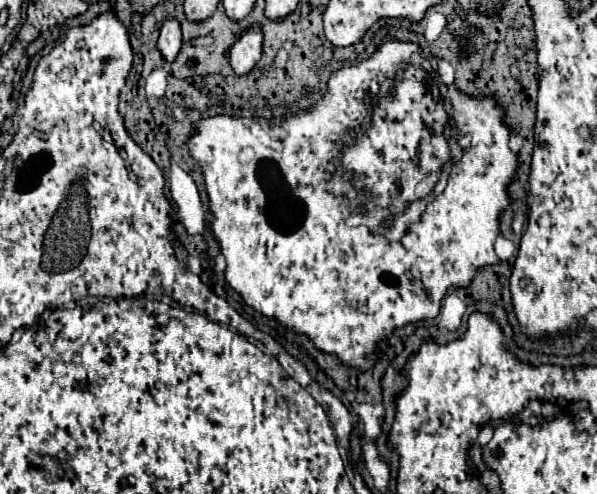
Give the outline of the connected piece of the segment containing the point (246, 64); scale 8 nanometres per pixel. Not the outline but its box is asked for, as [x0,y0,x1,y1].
[229,25,263,75]

